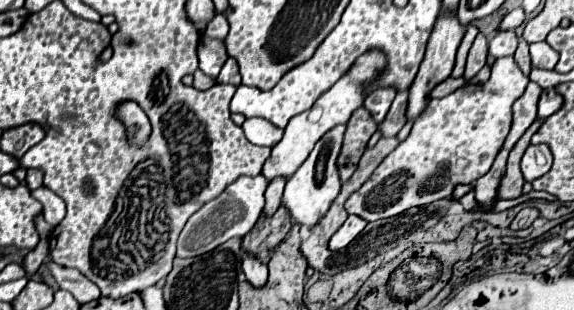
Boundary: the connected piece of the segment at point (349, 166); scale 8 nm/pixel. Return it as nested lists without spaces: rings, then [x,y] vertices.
[[[359,108],[357,112],[353,112],[353,116],[347,124],[341,156],[337,160],[341,182],[347,182],[351,178],[351,174],[355,172],[357,162],[359,162],[361,154],[365,152],[367,142],[375,130],[377,130],[377,122],[371,118],[371,114],[365,108]]]

